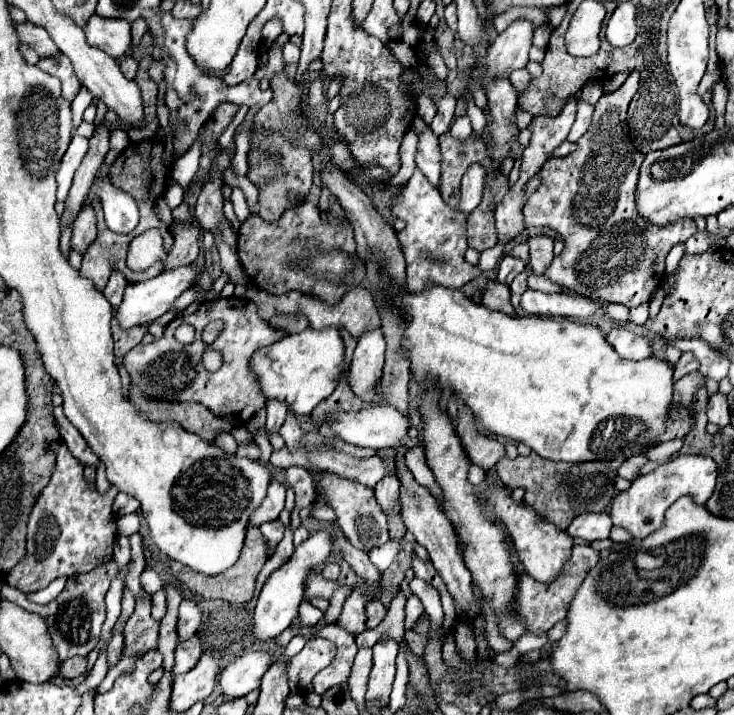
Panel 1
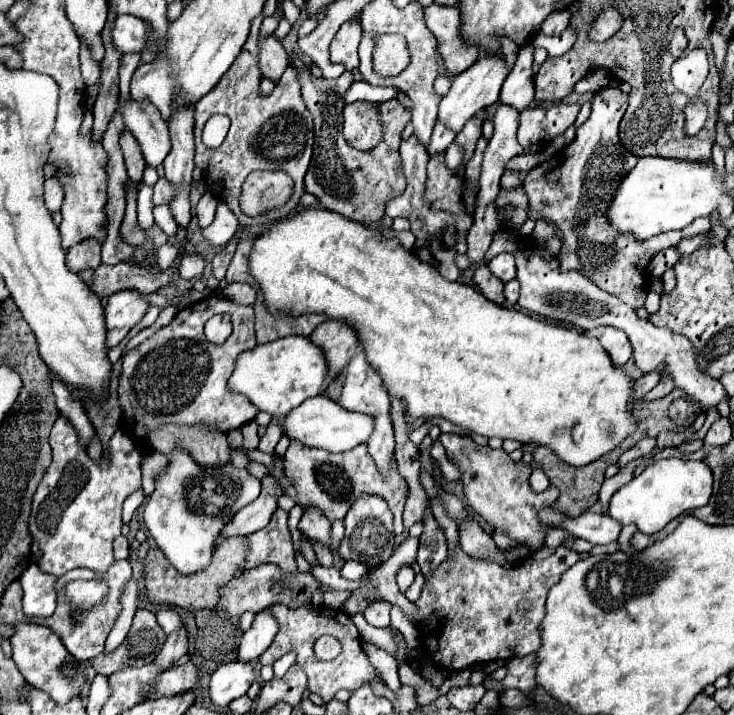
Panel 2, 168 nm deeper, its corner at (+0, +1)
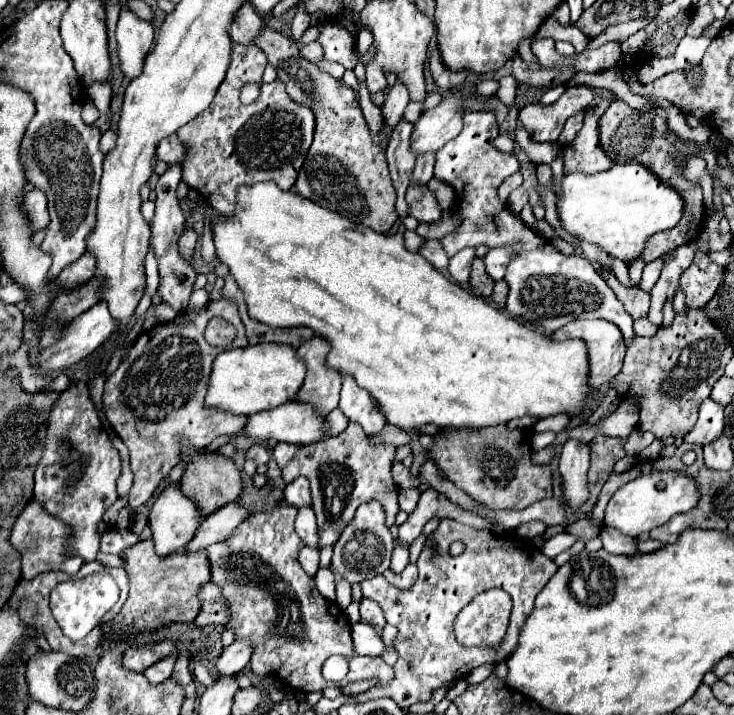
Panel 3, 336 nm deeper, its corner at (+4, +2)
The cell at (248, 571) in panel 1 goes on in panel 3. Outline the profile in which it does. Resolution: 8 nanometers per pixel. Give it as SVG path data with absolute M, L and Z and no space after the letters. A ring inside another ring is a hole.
M142 540L124 554L126 570L130 578L130 596L120 614L104 628L104 636L124 638L142 630L156 630L170 622L192 622L200 612L198 590L210 580L210 562L206 550L178 552L168 558L160 558L154 552L152 540Z

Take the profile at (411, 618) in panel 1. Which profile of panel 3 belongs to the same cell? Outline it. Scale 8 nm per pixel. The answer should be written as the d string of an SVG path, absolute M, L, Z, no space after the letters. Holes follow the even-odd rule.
M410 564L410 566L406 566L406 570L404 570L402 574L394 574L392 570L386 570L384 576L386 576L386 580L388 580L392 586L396 586L398 590L410 590L410 588L414 586L416 578L418 578L418 568Z

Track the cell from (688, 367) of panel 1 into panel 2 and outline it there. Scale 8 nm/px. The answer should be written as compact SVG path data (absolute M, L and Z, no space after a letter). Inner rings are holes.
M664 377L664 379L660 379L660 383L652 389L652 391L648 391L644 397L642 397L642 401L654 401L654 399L660 399L660 397L666 397L670 391L674 389L674 383L672 383L672 379L668 379L668 377Z

